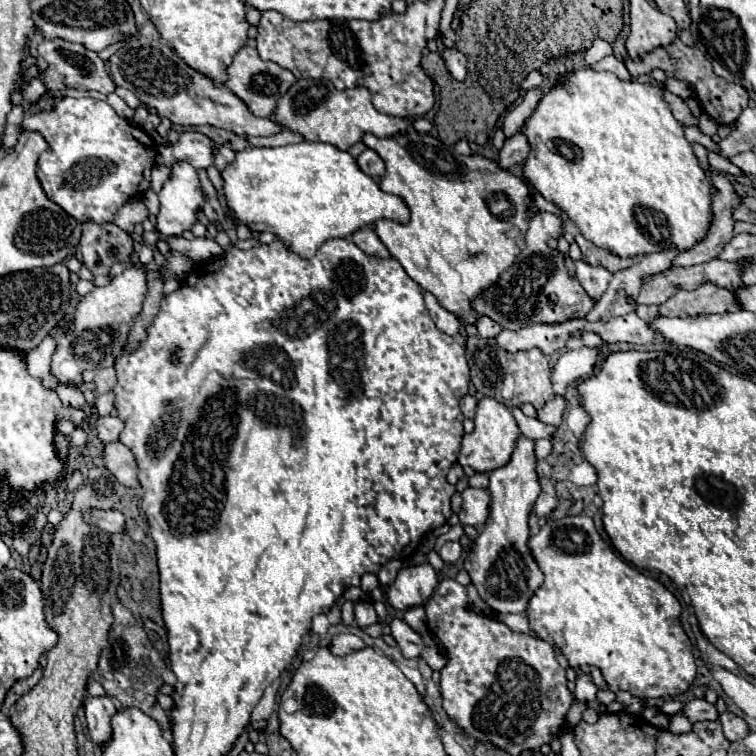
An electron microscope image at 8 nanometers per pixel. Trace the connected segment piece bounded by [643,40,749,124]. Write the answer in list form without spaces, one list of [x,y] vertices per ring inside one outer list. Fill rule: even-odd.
[[[675,40],[675,44],[667,46],[667,48],[659,48],[655,52],[649,52],[643,58],[643,62],[653,64],[655,68],[661,68],[667,74],[667,78],[677,78],[677,80],[687,82],[693,88],[695,98],[701,102],[703,112],[707,112],[717,124],[731,124],[731,122],[735,122],[739,112],[747,106],[749,96],[747,96],[745,88],[737,86],[737,84],[729,84],[723,78],[717,78],[713,68],[711,68],[711,62],[703,56],[703,52],[699,52],[697,48],[685,46],[681,40]]]

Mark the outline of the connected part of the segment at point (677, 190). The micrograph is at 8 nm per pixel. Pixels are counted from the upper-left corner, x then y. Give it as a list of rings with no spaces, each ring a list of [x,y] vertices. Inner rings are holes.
[[[583,68],[583,70],[577,70],[569,76],[569,84],[565,88],[559,88],[559,86],[551,88],[539,100],[539,106],[535,108],[535,112],[531,114],[531,118],[525,124],[527,124],[527,138],[531,140],[531,152],[529,152],[529,156],[525,160],[525,168],[523,168],[525,178],[533,184],[533,188],[545,200],[551,200],[559,210],[563,210],[577,224],[577,228],[581,230],[581,234],[589,242],[597,244],[599,248],[605,248],[605,250],[613,252],[615,256],[633,258],[633,256],[639,256],[639,254],[653,254],[653,252],[667,250],[669,244],[683,252],[683,250],[689,250],[691,246],[695,246],[707,234],[709,224],[713,220],[711,198],[717,190],[713,188],[707,174],[699,166],[699,160],[693,154],[693,148],[691,148],[691,144],[687,142],[687,138],[683,134],[683,126],[673,118],[673,114],[671,114],[667,102],[663,100],[659,88],[655,88],[651,84],[641,84],[637,80],[623,82],[611,72],[595,72],[591,68]]]

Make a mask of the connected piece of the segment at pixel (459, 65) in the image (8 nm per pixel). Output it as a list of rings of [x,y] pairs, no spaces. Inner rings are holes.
[[[445,48],[445,50],[443,50],[443,58],[445,58],[445,64],[447,64],[451,76],[453,76],[455,80],[463,82],[463,80],[465,80],[465,74],[467,74],[467,70],[465,70],[467,58],[465,58],[457,48]]]

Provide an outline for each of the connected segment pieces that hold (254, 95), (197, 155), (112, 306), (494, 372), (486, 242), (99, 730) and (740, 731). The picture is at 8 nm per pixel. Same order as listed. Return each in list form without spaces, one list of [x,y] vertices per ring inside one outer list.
[[[243,46],[233,62],[229,64],[227,68],[229,72],[229,82],[227,86],[241,98],[241,100],[247,100],[247,104],[251,104],[251,108],[255,108],[255,112],[259,112],[259,116],[271,116],[275,106],[277,106],[277,100],[297,82],[297,78],[293,76],[291,70],[287,68],[281,68],[279,64],[275,62],[265,62],[259,58],[257,54],[257,48],[251,48],[251,46]]]
[[[183,132],[173,146],[159,146],[157,162],[171,166],[175,160],[185,160],[197,170],[207,170],[215,164],[213,142],[201,132]]]
[[[129,266],[113,278],[107,286],[93,288],[83,300],[77,304],[75,314],[67,320],[73,322],[73,330],[61,330],[57,334],[57,350],[55,358],[55,378],[59,384],[81,382],[81,372],[85,368],[109,368],[115,358],[121,354],[129,332],[133,330],[133,320],[139,316],[143,308],[143,298],[147,294],[147,270]]]
[[[467,338],[467,362],[471,368],[471,382],[477,392],[483,396],[493,396],[499,402],[511,406],[521,406],[525,402],[533,404],[537,410],[553,396],[551,388],[551,368],[547,356],[543,356],[537,348],[527,352],[507,352],[495,344],[495,338]]]
[[[415,130],[401,132],[399,136],[377,138],[377,136],[363,136],[365,146],[379,152],[385,160],[387,174],[381,180],[381,188],[385,192],[401,196],[409,210],[411,220],[409,224],[399,224],[393,220],[379,220],[375,222],[375,232],[389,248],[391,256],[401,262],[405,272],[421,284],[423,290],[431,292],[437,302],[451,314],[455,314],[465,324],[475,324],[481,314],[471,306],[477,296],[481,296],[487,288],[491,288],[499,276],[515,262],[517,254],[525,248],[523,240],[509,240],[505,230],[509,226],[521,228],[521,232],[529,226],[529,188],[523,178],[515,176],[513,172],[501,168],[495,160],[485,158],[481,154],[463,156],[453,146],[443,144],[439,138],[431,134],[419,134]]]
[[[91,696],[85,702],[85,718],[87,718],[89,736],[99,750],[111,740],[111,718],[115,712],[117,708],[107,696],[99,696],[99,698]]]
[[[723,712],[719,716],[719,722],[723,726],[723,734],[727,740],[735,742],[735,740],[743,740],[747,734],[749,734],[749,726],[743,718],[731,714],[731,712]]]

